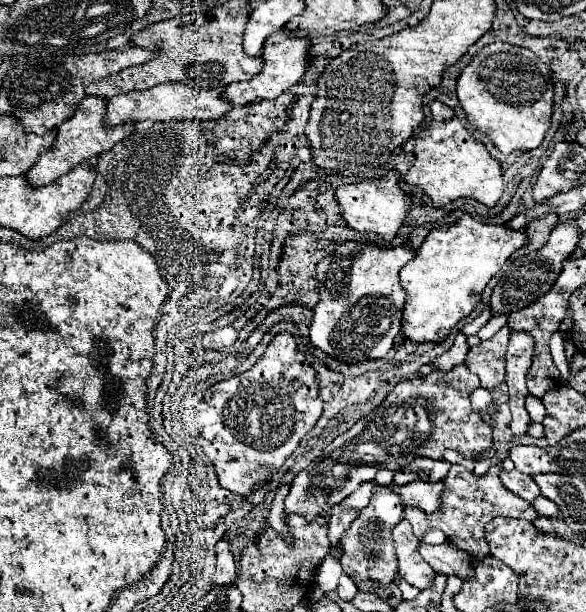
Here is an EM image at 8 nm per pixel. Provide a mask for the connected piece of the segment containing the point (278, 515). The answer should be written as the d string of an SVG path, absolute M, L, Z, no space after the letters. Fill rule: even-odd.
M282 486L278 488L276 496L274 496L274 502L272 502L272 508L270 508L270 514L268 514L268 523L276 532L278 532L286 542L291 544L292 539L288 527L284 522L284 498L288 494L290 486Z

